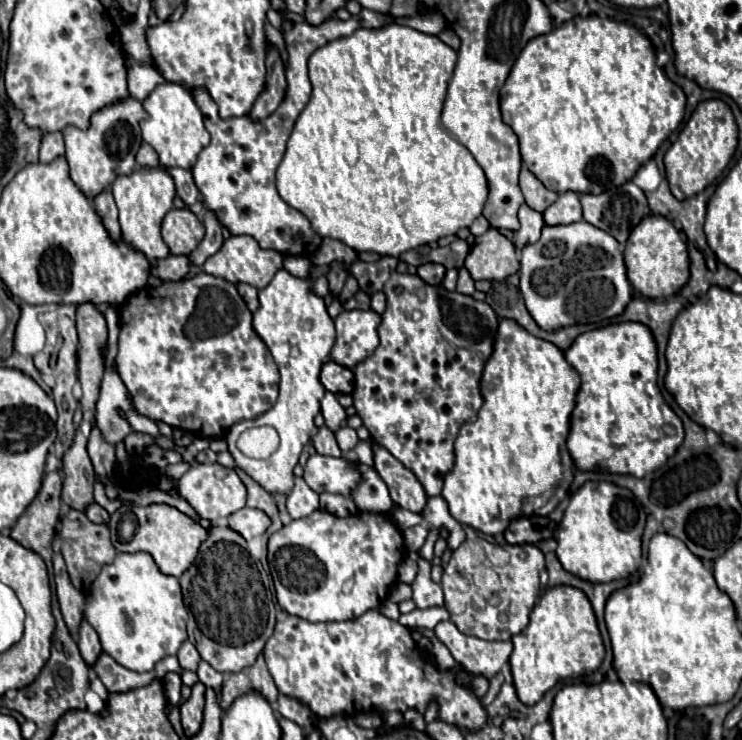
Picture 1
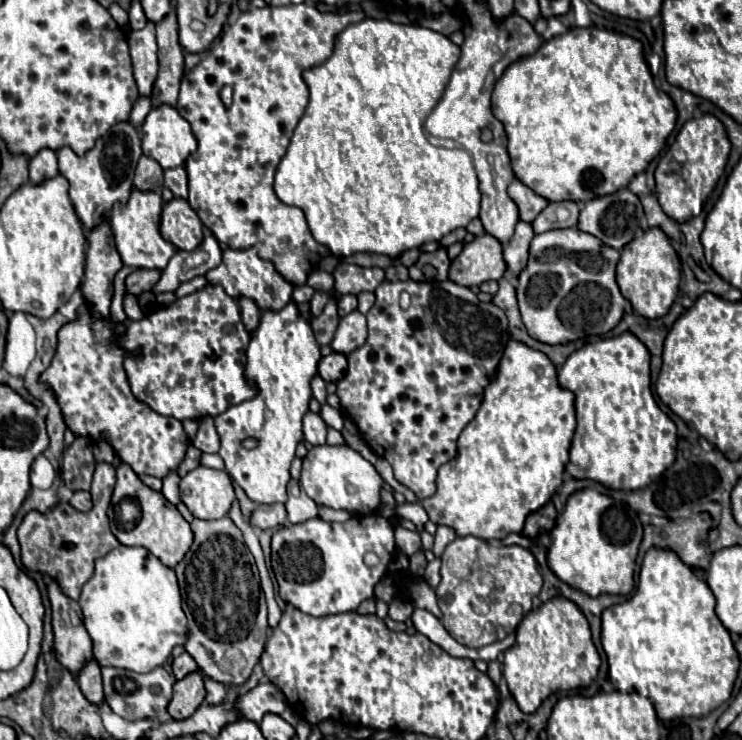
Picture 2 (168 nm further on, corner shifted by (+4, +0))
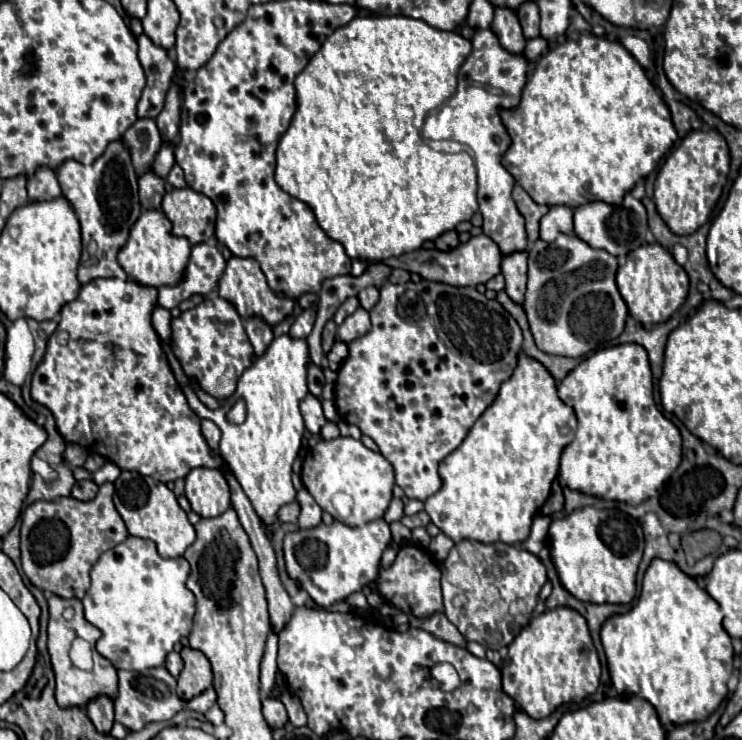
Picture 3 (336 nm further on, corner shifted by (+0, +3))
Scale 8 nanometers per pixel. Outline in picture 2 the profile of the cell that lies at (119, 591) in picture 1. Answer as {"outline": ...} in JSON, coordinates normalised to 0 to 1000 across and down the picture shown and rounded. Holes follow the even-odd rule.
{"outline":[[[160,736],[142,753],[131,755],[128,774],[115,788],[106,818],[112,826],[112,842],[125,864],[125,882],[136,901],[147,899],[182,909],[201,909],[230,888],[236,872],[249,872],[252,866],[252,834],[244,823],[244,799],[236,772],[222,766],[195,739]]]}

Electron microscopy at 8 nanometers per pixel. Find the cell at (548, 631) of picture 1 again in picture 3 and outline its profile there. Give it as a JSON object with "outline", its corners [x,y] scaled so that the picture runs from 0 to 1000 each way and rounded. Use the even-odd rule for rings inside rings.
{"outline":[[[751,819],[745,824],[729,827],[726,832],[718,832],[713,843],[686,870],[686,884],[678,892],[675,911],[681,938],[686,938],[716,970],[737,970],[759,949],[783,949],[788,941],[805,932],[810,916],[807,886],[799,873],[788,835],[778,824],[764,819]]]}

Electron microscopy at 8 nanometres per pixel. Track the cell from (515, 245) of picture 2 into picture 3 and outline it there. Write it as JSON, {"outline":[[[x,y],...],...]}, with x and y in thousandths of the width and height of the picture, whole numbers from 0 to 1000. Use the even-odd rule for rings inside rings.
{"outline":[[[689,341],[678,346],[675,370],[681,373],[681,395],[697,408],[705,408],[710,381],[710,341]]]}

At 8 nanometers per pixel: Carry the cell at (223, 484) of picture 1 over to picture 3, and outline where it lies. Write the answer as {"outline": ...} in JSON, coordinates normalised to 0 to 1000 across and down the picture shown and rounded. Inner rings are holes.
{"outline":[[[263,632],[249,646],[249,670],[271,700],[301,695],[311,684],[311,665],[303,641],[292,632]]]}

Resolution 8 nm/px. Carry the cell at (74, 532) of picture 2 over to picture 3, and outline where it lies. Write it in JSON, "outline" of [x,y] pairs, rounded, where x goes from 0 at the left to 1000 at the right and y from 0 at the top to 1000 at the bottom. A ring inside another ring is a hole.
{"outline":[[[142,651],[120,678],[92,670],[71,678],[47,678],[34,686],[28,705],[28,762],[44,792],[82,808],[115,805],[120,795],[120,770],[131,754],[174,724],[152,684],[152,665],[155,657]]]}

